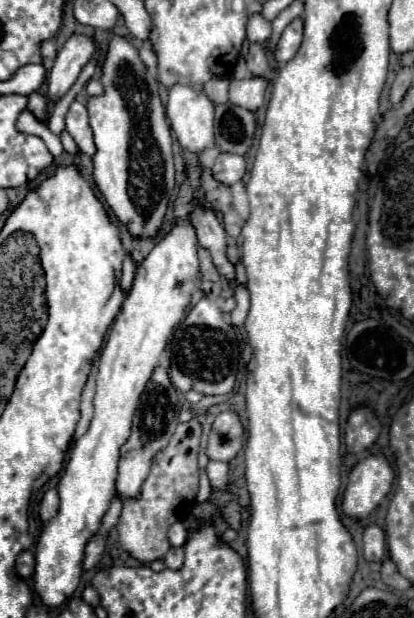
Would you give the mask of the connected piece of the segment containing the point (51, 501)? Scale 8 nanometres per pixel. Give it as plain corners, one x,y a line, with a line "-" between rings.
49,488
41,500
41,506
39,506
39,518
43,522
51,520
55,514
57,514
57,508
59,508
59,496
57,496
57,490
55,488

